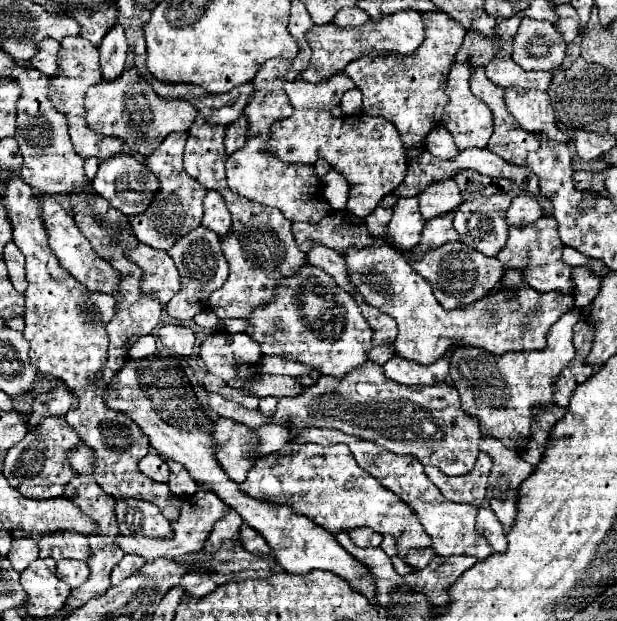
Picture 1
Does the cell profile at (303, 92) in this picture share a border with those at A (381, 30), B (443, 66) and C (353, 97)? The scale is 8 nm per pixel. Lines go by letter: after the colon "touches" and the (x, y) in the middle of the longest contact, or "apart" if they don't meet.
A: touches (320, 80)
B: touches (350, 78)
C: touches (344, 93)

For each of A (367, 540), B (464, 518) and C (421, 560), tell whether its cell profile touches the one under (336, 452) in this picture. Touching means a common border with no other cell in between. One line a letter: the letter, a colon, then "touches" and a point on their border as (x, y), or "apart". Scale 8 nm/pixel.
A: touches (367, 527)
B: touches (375, 478)
C: touches (415, 548)

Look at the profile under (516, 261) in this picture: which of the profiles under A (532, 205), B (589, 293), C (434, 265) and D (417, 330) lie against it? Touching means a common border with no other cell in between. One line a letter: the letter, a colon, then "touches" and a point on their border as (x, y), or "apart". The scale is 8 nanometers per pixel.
A: touches (528, 224)
B: touches (573, 281)
C: touches (500, 262)
D: touches (549, 291)

